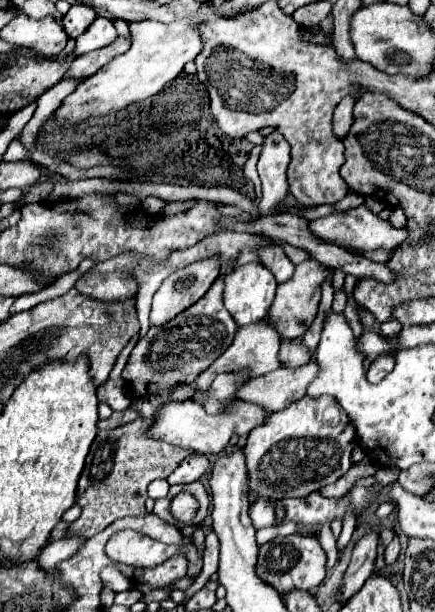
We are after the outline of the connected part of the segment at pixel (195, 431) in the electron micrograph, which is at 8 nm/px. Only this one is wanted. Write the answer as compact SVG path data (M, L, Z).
M185 400L185 402L169 402L165 406L159 408L157 412L157 420L155 424L151 426L149 434L153 438L159 438L159 440L165 440L165 442L171 442L171 444L177 444L181 448L189 448L189 450L195 450L195 452L201 452L201 454L221 454L223 448L231 442L231 436L247 436L253 428L265 424L269 412L259 406L259 404L253 404L253 402L237 402L229 408L229 412L225 412L225 416L209 416L201 404L193 402L193 400Z

